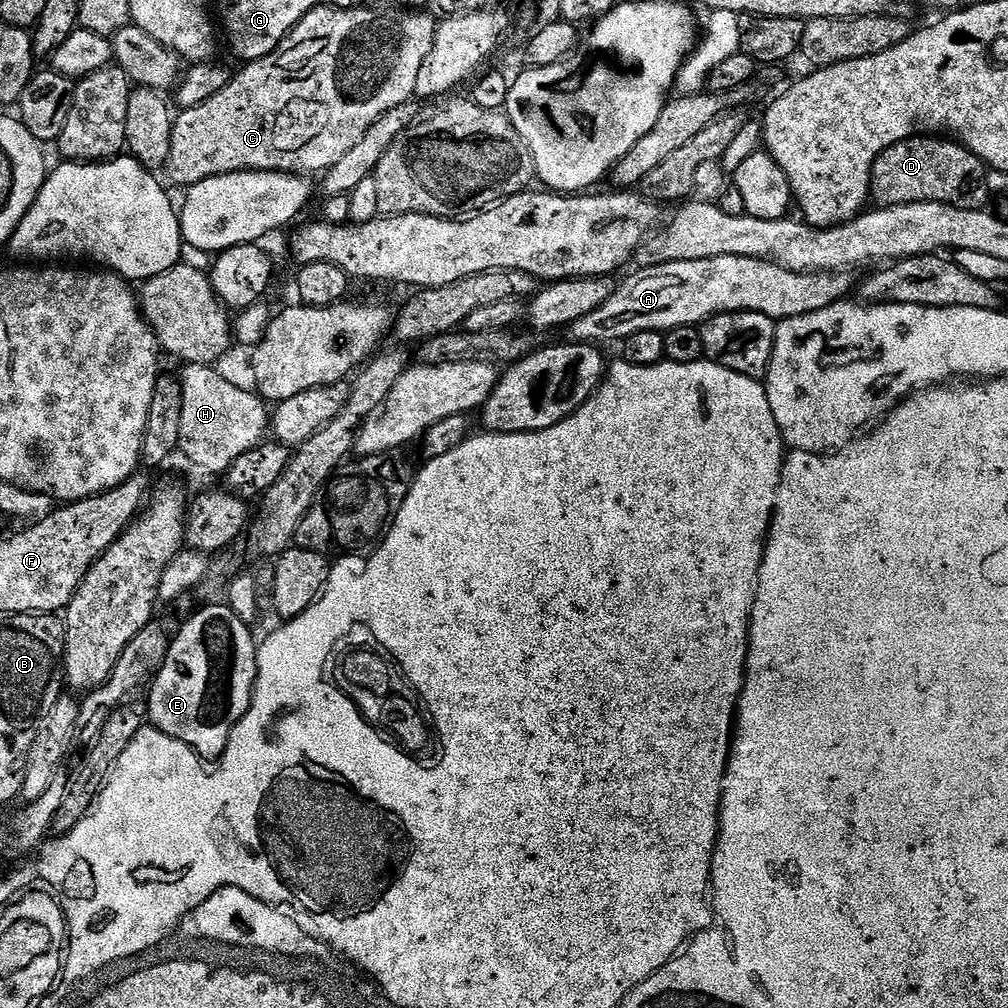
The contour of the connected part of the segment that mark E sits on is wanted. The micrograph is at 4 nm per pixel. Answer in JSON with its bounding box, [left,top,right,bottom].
[146,602,253,762]

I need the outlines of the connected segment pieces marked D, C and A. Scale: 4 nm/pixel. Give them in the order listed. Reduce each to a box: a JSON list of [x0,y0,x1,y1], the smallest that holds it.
[[870,134,990,210],[166,6,438,186],[570,255,854,342]]

